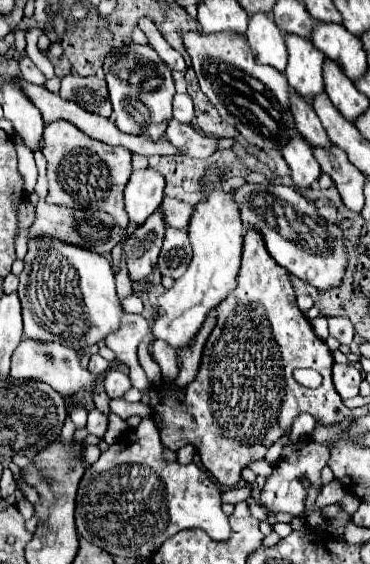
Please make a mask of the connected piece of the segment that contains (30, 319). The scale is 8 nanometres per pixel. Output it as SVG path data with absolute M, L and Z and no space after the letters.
M31 238L19 280L17 294L23 306L27 338L85 348L113 332L123 316L109 260L87 248L77 248L63 240Z

